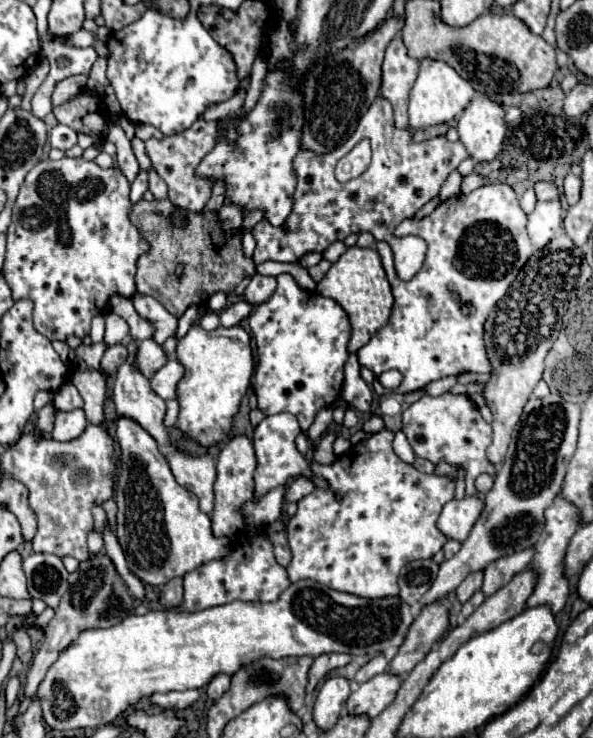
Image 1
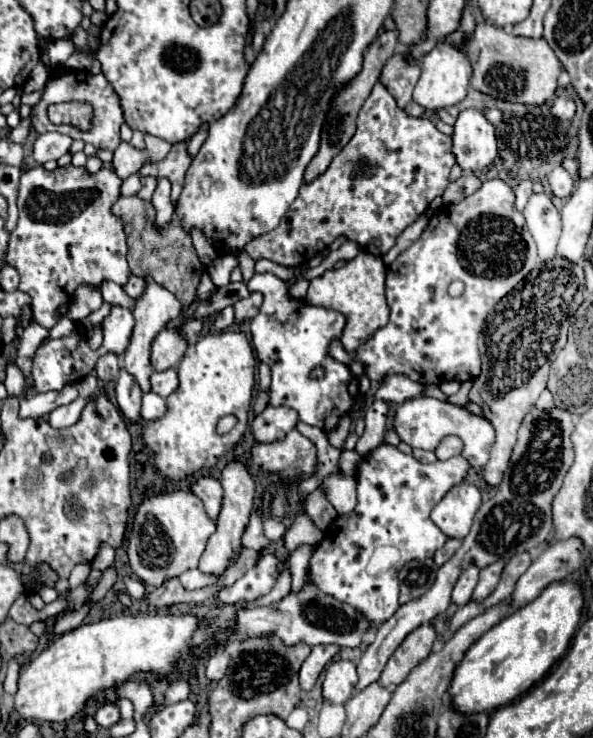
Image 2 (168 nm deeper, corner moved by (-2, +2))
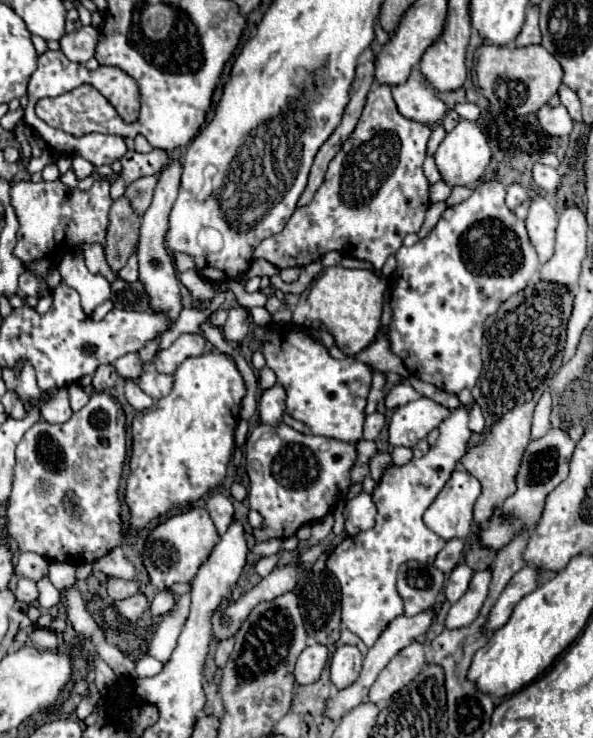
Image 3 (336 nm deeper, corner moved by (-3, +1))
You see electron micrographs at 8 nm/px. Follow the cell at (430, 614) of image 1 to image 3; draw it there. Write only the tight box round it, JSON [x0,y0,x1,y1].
[368,642,424,704]

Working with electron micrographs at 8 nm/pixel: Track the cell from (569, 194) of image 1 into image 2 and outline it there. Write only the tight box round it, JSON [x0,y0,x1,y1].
[549,167,573,197]

